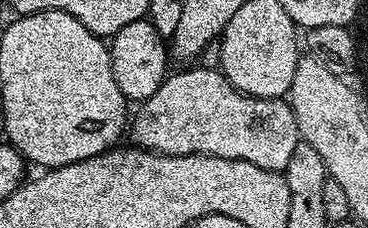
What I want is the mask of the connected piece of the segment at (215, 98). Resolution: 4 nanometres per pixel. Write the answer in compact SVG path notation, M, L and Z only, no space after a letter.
M199 64L194 65L194 70L170 73L165 82L155 88L155 96L140 103L136 110L137 115L131 118L131 134L133 130L133 138L137 141L134 143L142 150L152 150L154 154L210 154L231 160L247 160L259 168L283 172L299 141L295 112L285 98L256 98L241 94L220 70L208 70Z

